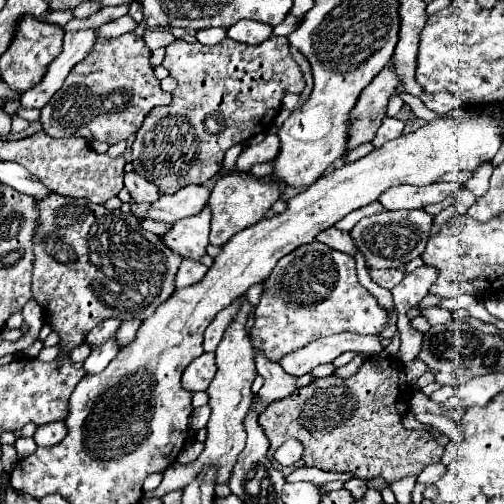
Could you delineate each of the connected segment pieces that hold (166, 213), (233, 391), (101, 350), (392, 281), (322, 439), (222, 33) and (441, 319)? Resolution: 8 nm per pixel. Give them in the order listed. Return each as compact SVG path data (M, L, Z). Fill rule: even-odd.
M187 185L173 195L161 195L143 219L173 223L177 219L199 213L209 201L209 189L203 185Z
M249 301L243 303L241 311L237 313L235 321L229 325L229 329L225 329L225 335L217 347L217 375L213 377L207 393L209 393L209 407L211 407L211 419L207 423L207 441L205 441L205 449L201 451L201 455L189 463L189 465L181 465L181 463L173 463L165 473L161 484L155 491L147 493L147 497L163 497L165 494L179 490L181 485L181 477L187 477L189 481L193 481L203 469L211 467L217 473L215 485L227 485L229 481L229 473L233 471L233 465L237 461L237 455L241 453L241 449L245 447L245 427L243 427L243 419L247 415L247 409L251 405L253 393L251 393L251 383L255 377L255 361L253 361L253 345L245 333L245 321L247 315L251 311Z
M111 339L111 341L99 345L97 349L93 349L91 355L83 361L83 369L85 369L85 373L87 373L87 375L101 373L101 371L111 363L111 359L117 355L117 351L119 351L119 347L117 347L115 339Z
M367 267L367 271L369 271L369 275L373 273L373 271L377 271L379 273L379 281L375 281L379 287L385 287L385 289L393 289L403 277L405 277L405 273L403 271L399 271L399 269L369 269Z
M393 357L377 363L367 359L349 379L331 375L295 389L295 393L275 401L259 415L259 423L271 441L267 451L269 461L283 475L289 475L297 467L317 467L351 473L359 479L383 477L389 485L403 477L419 477L427 465L441 459L443 447L427 431L411 431L401 425L403 413L409 409L409 399L403 397L403 385L403 367ZM287 439L297 439L305 447L303 457L293 467L283 467L273 457Z
M205 29L205 31L199 31L195 37L203 45L217 45L227 39L227 29Z
M425 307L425 309L421 309L421 313L427 317L429 325L445 323L451 319L451 313L447 309L441 309L441 307Z

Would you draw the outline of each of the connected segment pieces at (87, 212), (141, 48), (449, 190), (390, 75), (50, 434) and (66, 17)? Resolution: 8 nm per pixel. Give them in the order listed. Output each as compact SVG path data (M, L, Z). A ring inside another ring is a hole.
M49 193L49 197L35 199L35 209L39 211L37 229L33 233L33 299L43 307L43 319L55 331L61 341L61 353L57 363L61 365L69 359L69 353L83 343L85 335L109 317L121 321L145 321L155 313L155 309L165 303L175 293L175 275L181 265L181 257L169 251L163 241L149 231L143 231L141 221L135 215L123 215L121 209L105 209L103 205L65 197L61 193ZM103 241L103 259L99 259L99 245Z
M125 33L115 39L99 37L93 53L71 69L65 85L53 95L53 101L41 109L39 123L53 137L95 137L117 143L135 133L153 107L169 105L171 93L161 91L149 63L149 47L141 37Z
M437 181L433 185L399 185L389 191L385 191L379 201L383 203L385 209L397 211L397 209L423 209L425 205L439 203L455 193L455 183L447 181Z
M385 67L359 95L353 111L351 111L351 127L349 127L349 137L347 137L347 153L353 151L355 147L369 143L379 125L381 119L387 113L387 103L393 91L397 89L399 81L397 75L393 73L391 67Z
M57 421L57 423L49 423L49 425L41 425L37 427L33 439L39 447L49 447L49 445L57 445L59 441L63 441L67 435L65 423Z
M49 11L47 13L47 17L45 17L45 21L49 21L49 23L57 23L57 25L67 25L69 21L73 19L73 15L71 15L71 11Z

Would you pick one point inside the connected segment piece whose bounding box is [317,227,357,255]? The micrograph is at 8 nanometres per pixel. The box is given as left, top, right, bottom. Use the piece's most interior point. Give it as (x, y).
(339, 240)

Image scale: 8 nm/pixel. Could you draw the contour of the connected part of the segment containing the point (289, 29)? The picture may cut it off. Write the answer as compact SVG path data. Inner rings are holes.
M288 14L285 20L273 28L274 36L288 37L299 26L300 20L294 15Z

